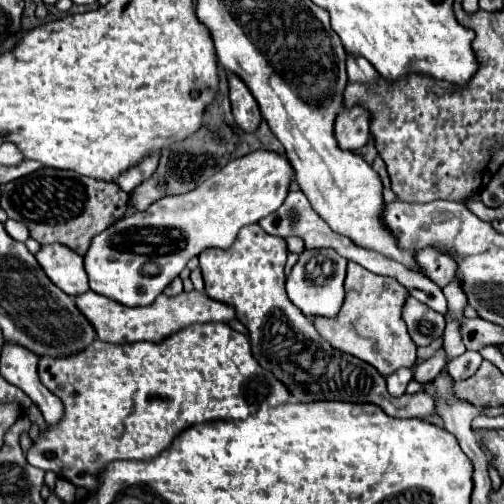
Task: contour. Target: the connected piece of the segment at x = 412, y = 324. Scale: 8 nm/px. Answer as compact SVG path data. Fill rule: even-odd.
M407 298L403 308L403 320L409 328L409 334L417 346L429 346L433 340L441 338L445 330L445 318L431 308L425 308L419 300Z

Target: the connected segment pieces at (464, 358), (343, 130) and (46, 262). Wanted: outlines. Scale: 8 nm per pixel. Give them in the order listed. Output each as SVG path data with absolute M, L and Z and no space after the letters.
M465 352L465 354L457 356L455 360L451 360L447 370L449 370L451 378L453 378L455 382L459 382L459 380L465 380L465 378L473 376L473 374L477 372L481 360L483 360L483 358L481 358L479 352Z
M365 106L341 108L335 120L335 138L343 150L359 150L371 138L371 112Z
M61 244L41 246L35 258L43 266L51 282L57 284L65 294L79 296L89 290L83 256L79 256L71 248L65 248Z

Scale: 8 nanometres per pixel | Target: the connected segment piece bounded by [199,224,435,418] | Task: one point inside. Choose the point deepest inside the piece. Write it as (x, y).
(249, 276)

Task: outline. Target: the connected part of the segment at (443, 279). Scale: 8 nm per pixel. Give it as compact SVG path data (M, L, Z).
M423 248L417 252L417 262L425 276L433 282L437 282L441 288L451 282L451 278L457 272L457 262L453 256L441 252L439 248Z

